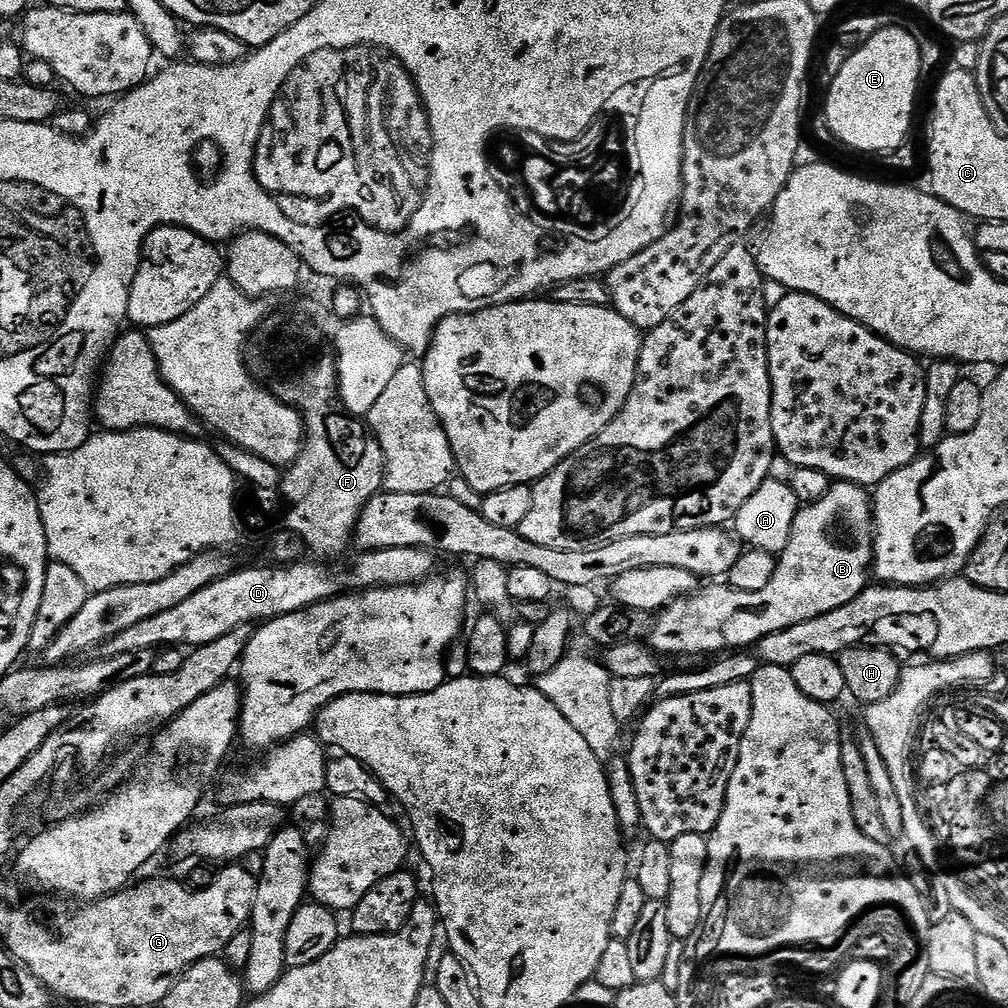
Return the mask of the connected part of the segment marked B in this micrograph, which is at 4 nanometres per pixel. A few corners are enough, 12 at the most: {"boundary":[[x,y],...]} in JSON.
{"boundary":[[829,483],[774,578],[712,582],[646,640],[712,658],[830,614],[870,584],[873,497]]}

